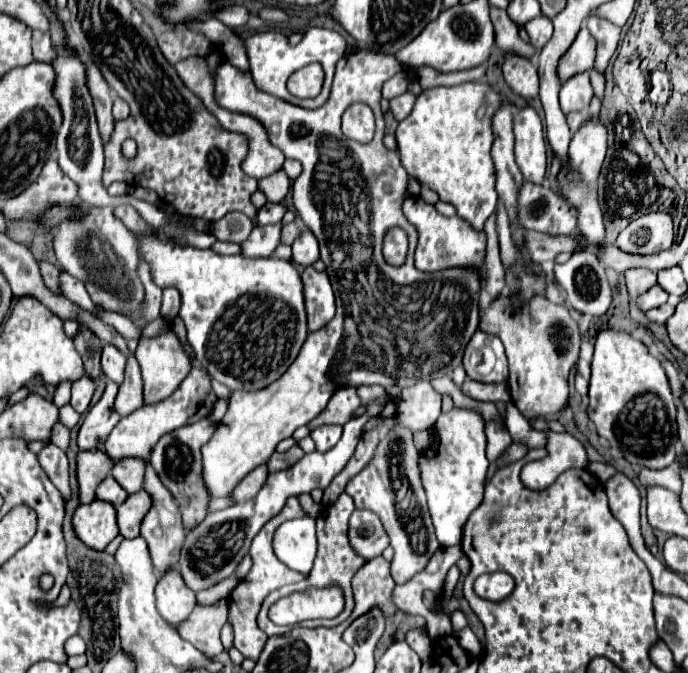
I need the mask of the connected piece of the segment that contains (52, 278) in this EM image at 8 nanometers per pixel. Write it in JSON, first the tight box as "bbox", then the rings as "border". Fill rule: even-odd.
{"bbox":[39,263,60,293],"border":[[[39,263],[40,273],[42,273],[42,279],[44,279],[44,285],[54,291],[54,293],[60,293],[60,269],[50,265],[50,263]]]}

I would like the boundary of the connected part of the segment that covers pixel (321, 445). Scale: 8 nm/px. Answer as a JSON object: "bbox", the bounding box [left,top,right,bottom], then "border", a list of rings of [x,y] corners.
{"bbox":[310,425,342,451],"border":[[[320,425],[310,435],[312,435],[318,451],[328,451],[340,441],[342,425]]]}

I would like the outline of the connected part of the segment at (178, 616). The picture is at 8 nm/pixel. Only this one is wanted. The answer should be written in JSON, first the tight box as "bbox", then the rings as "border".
{"bbox":[156,569,196,627],"border":[[[170,569],[156,585],[156,601],[162,619],[172,627],[180,627],[196,607],[196,593],[188,591],[182,575]]]}

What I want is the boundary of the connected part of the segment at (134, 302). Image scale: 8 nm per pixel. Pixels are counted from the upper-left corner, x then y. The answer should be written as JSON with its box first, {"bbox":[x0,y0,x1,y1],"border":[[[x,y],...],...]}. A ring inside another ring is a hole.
{"bbox":[52,207,144,315],"border":[[[110,207],[90,209],[84,219],[62,223],[52,235],[58,263],[66,273],[84,281],[94,303],[118,313],[128,311],[130,315],[140,309],[144,289],[136,275],[136,267],[140,263],[138,245],[134,233],[112,215]]]}

